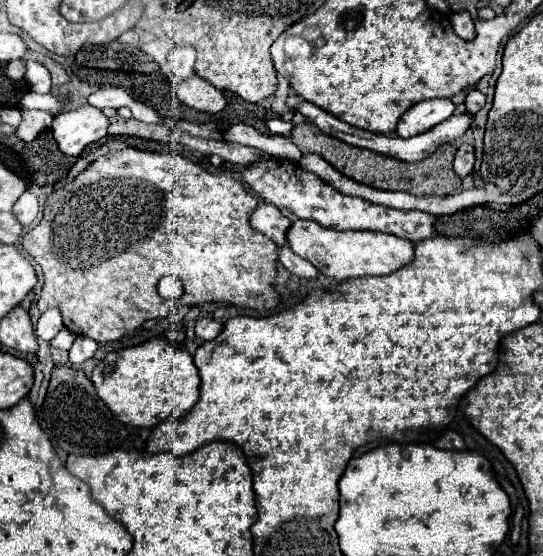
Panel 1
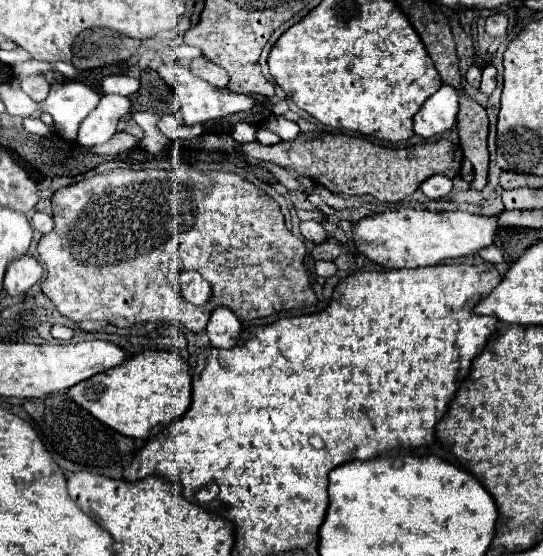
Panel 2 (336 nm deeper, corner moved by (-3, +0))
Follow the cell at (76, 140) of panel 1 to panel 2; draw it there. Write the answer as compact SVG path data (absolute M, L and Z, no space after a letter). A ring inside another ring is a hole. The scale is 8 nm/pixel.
M103 94L99 106L81 122L77 142L95 146L107 142L117 132L117 122L131 110L131 100L119 94Z

